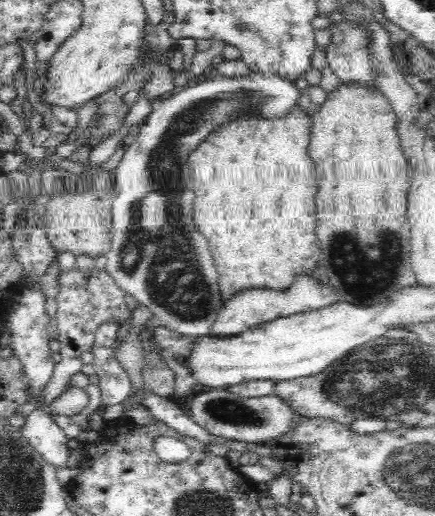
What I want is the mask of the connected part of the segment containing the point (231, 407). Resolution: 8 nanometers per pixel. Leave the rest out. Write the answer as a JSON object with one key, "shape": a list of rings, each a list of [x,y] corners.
{"shape":[[[211,389],[200,390],[191,400],[191,419],[213,436],[235,438],[249,444],[269,442],[274,435],[285,434],[294,412],[274,393],[259,398],[239,398],[230,390]]]}

